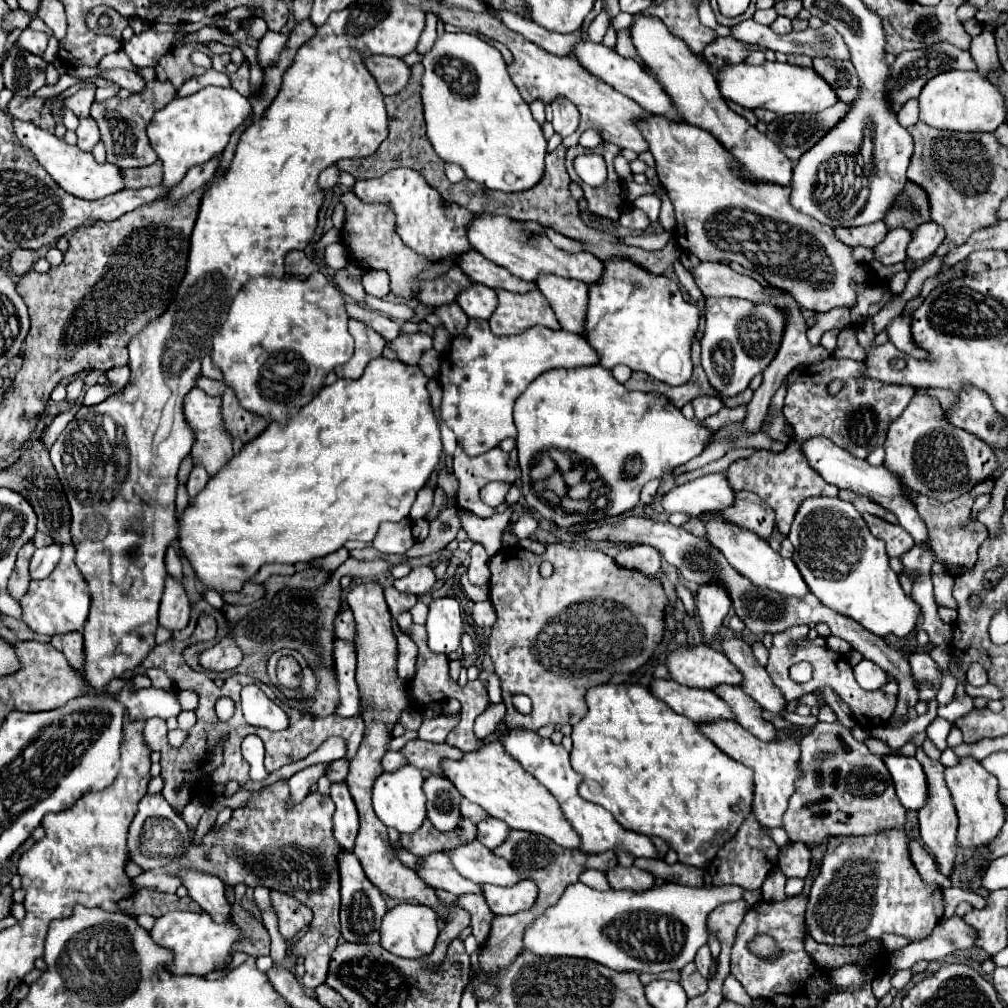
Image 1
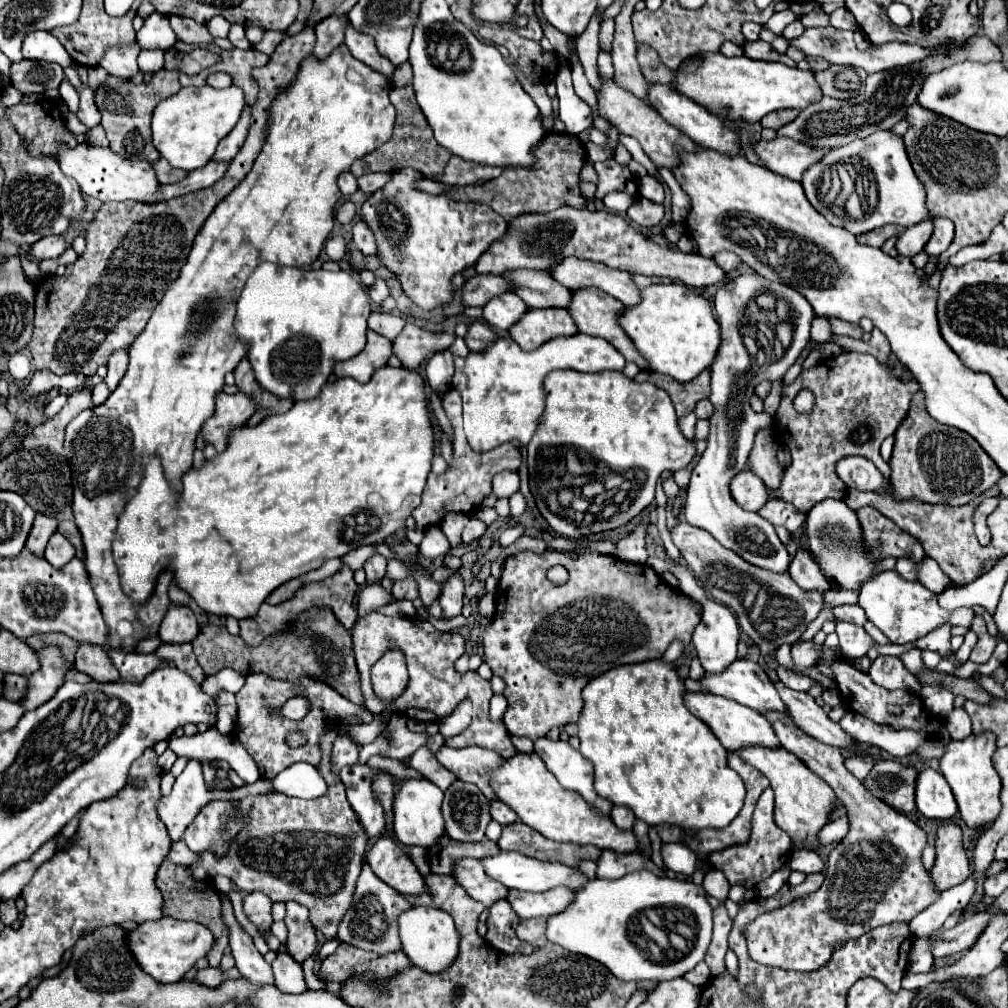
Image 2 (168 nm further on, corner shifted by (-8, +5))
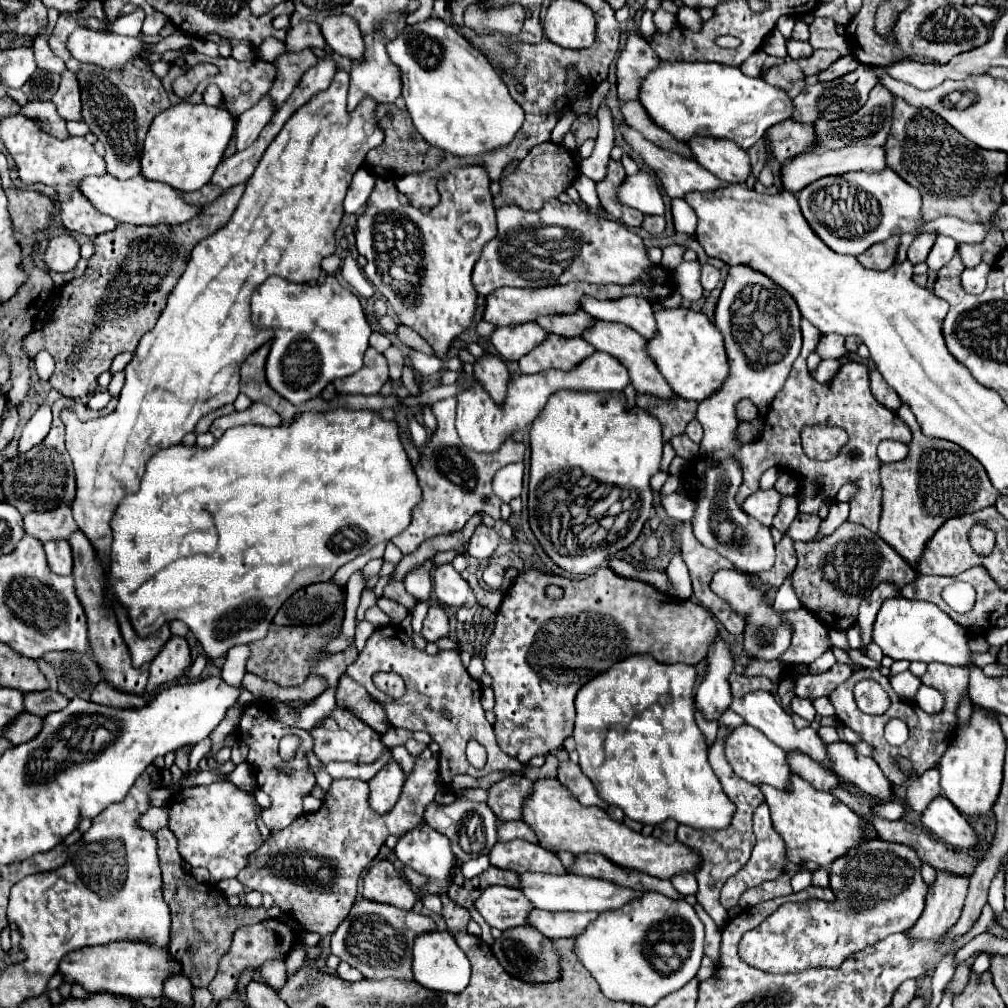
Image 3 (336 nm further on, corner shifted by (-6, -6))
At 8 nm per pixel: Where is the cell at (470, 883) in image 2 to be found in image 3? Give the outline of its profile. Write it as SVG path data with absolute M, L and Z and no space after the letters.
M489 886L475 902L475 908L481 912L489 926L503 932L509 928L527 926L527 916L535 906L519 890Z

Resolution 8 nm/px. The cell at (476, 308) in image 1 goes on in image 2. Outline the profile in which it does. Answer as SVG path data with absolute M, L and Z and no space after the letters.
M505 291L483 307L483 319L497 331L507 331L513 323L517 323L523 313L527 311L527 305L517 297L513 291Z

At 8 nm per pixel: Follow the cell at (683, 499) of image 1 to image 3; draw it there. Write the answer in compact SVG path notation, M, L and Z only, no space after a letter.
M771 488L771 490L757 490L755 494L751 494L745 502L743 502L743 510L757 518L761 524L765 526L771 526L771 520L775 516L775 512L779 510L779 500L781 500L781 494Z

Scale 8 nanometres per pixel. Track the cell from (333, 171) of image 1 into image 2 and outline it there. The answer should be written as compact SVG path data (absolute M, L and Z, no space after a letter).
M343 171L337 177L337 185L339 185L339 189L341 189L343 195L351 195L353 191L357 191L357 179L349 171Z

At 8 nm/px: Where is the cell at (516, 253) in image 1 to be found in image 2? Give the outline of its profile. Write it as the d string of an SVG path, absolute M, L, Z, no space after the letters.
M565 257L553 269L549 269L549 275L567 289L595 287L619 299L623 305L635 305L639 301L639 289L631 281L629 273L621 269L609 269L599 261Z

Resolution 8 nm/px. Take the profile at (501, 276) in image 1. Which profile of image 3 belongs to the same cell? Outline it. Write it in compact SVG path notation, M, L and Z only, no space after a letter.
M581 310L581 312L565 314L565 316L541 316L537 318L537 324L543 330L563 338L581 338L583 332L593 326L593 318Z

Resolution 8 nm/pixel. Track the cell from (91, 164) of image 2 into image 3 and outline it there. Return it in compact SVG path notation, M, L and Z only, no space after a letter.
M111 174L105 176L89 176L81 184L81 192L91 200L91 204L101 210L103 214L113 216L115 220L121 220L125 224L137 224L137 226L155 226L155 224L185 224L187 220L193 220L201 206L185 202L179 192L163 182L149 182L143 180L143 176L135 176L129 180L115 180Z

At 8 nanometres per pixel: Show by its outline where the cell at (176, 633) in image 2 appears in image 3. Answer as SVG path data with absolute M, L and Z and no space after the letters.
M171 636L171 640L163 646L159 656L151 662L151 672L145 692L153 694L159 686L179 680L189 666L191 666L191 654L187 640Z

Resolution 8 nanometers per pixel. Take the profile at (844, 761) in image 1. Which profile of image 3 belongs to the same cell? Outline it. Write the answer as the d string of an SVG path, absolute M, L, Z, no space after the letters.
M933 768L923 776L915 778L907 788L907 806L913 812L923 812L931 800L939 798L943 792L939 788L939 770Z

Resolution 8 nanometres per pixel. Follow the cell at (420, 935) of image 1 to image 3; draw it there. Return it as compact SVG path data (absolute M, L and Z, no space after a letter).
M429 932L421 934L413 946L413 974L415 982L429 990L439 992L461 992L467 988L471 978L471 964L463 950L457 946L455 938L449 932Z

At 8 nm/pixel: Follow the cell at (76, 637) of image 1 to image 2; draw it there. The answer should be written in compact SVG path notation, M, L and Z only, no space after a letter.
M81 643L77 647L75 669L91 675L99 683L109 683L109 681L119 679L119 673L115 669L113 661L109 661L109 655L105 653L105 649L101 649L101 645Z

